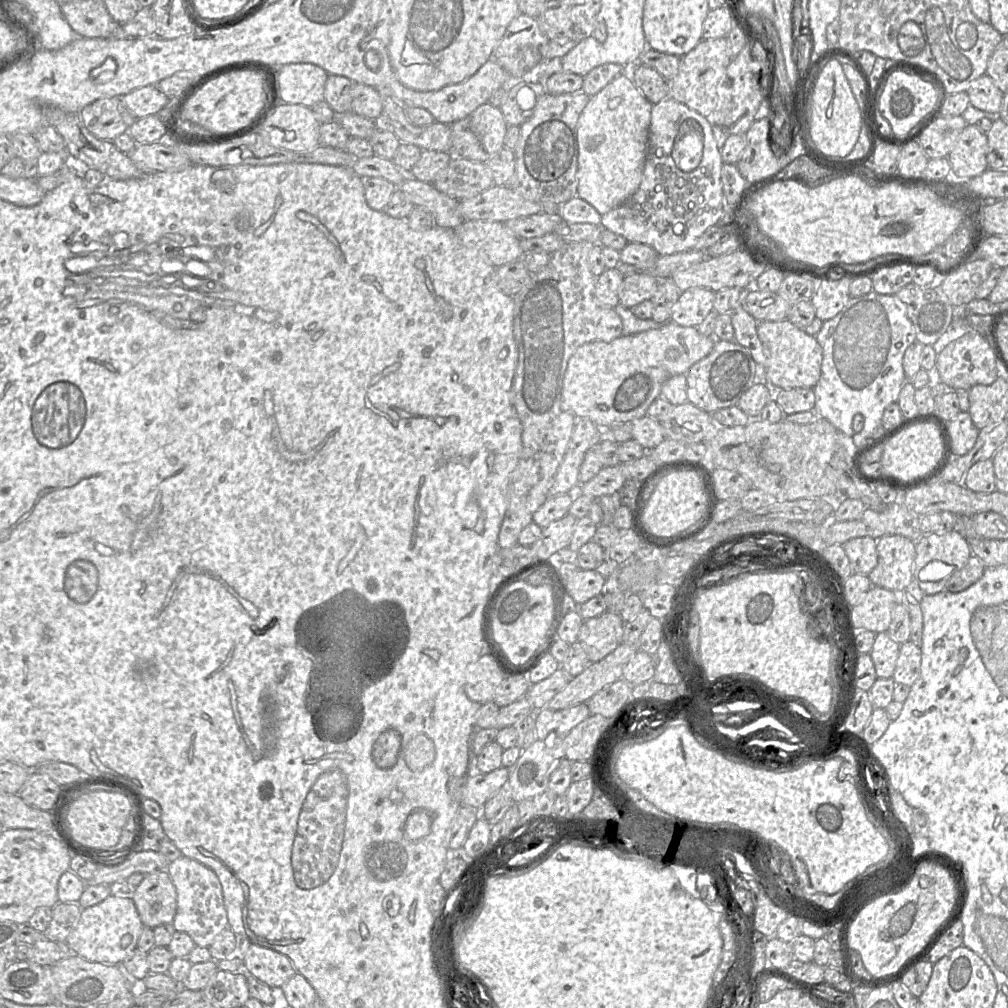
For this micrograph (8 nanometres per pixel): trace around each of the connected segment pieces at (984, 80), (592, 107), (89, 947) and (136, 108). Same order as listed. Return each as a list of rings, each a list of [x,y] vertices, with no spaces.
[[[987,73],[970,83],[967,94],[974,107],[992,114],[999,114],[1004,93]]]
[[[629,69],[629,72],[616,77],[600,92],[591,96],[580,114],[577,123],[577,196],[593,206],[600,215],[622,205],[640,186],[647,154],[652,107],[653,104],[635,86]]]
[[[109,895],[100,903],[81,910],[78,923],[65,942],[74,954],[87,961],[102,964],[121,964],[137,948],[143,929],[144,924],[131,895]]]
[[[148,85],[129,92],[121,99],[136,119],[140,119],[157,114],[167,104],[169,97],[156,85]]]

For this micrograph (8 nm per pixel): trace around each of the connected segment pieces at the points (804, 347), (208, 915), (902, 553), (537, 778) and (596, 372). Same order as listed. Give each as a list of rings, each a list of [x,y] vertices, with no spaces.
[[[788,319],[760,321],[757,333],[767,357],[765,364],[767,382],[774,390],[815,387],[821,376],[823,359],[822,347],[815,336],[807,334],[804,329],[799,329]]]
[[[183,855],[170,862],[166,871],[177,893],[177,910],[172,922],[175,930],[188,934],[196,946],[208,948],[229,927],[222,886],[217,875],[202,863]]]
[[[901,535],[877,540],[878,561],[868,574],[873,586],[900,593],[914,580],[915,541]]]
[[[550,733],[543,740],[534,741],[522,751],[516,763],[508,769],[507,785],[514,803],[519,803],[525,799],[533,799],[548,789],[552,770],[564,758],[564,736]]]
[[[672,321],[633,335],[621,335],[610,341],[593,341],[580,346],[568,361],[564,374],[561,409],[576,418],[590,419],[601,429],[612,424],[630,424],[647,415],[647,409],[661,395],[663,383],[672,376],[686,374],[713,349],[716,339],[702,335],[696,327],[684,327]]]

